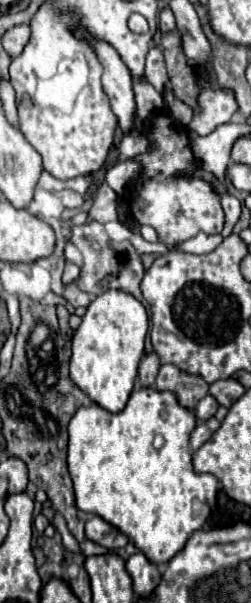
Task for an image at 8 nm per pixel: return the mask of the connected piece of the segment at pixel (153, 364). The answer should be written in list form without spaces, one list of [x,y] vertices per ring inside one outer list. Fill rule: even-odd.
[[[150,351],[148,355],[142,357],[140,361],[140,369],[138,369],[138,377],[142,381],[142,385],[154,385],[154,379],[158,375],[158,369],[160,369],[160,359],[158,359],[158,353],[156,351]]]

